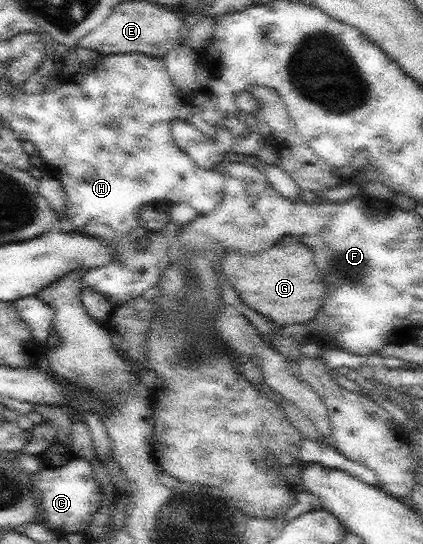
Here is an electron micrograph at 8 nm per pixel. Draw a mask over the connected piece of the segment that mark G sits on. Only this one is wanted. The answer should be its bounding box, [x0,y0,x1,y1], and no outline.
[221,236,327,327]

